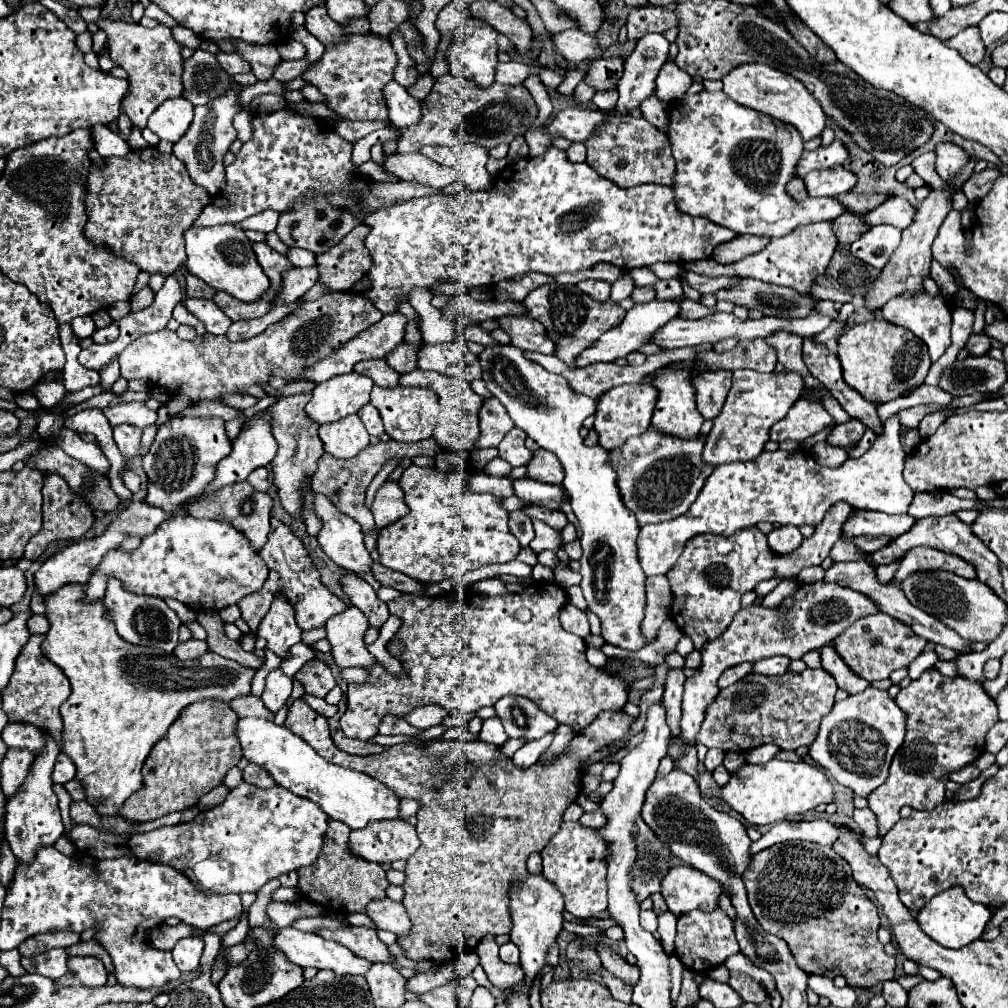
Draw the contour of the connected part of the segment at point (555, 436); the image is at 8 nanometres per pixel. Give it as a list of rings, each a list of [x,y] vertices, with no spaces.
[[[514,346],[486,348],[480,354],[480,364],[486,388],[504,404],[512,422],[540,448],[554,452],[564,466],[562,486],[568,490],[572,510],[582,526],[580,544],[584,554],[580,558],[580,588],[588,610],[600,618],[600,634],[604,642],[630,652],[640,650],[644,646],[640,628],[646,604],[646,576],[636,558],[636,536],[640,528],[636,516],[620,498],[616,472],[606,464],[608,450],[600,446],[584,446],[584,440],[578,434],[584,418],[596,412],[596,400],[574,392],[564,376],[550,374],[542,366],[528,362],[522,356],[522,350]]]

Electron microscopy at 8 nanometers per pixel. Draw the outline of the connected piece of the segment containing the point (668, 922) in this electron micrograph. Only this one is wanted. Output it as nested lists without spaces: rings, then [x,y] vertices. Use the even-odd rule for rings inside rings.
[[[660,914],[658,916],[658,936],[666,938],[666,946],[670,948],[668,954],[674,954],[674,938],[676,938],[676,916],[672,914]]]

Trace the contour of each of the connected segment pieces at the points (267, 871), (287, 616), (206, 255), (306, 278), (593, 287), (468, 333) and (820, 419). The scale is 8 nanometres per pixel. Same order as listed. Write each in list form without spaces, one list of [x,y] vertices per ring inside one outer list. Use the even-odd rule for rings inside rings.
[[[242,782],[240,786],[230,790],[222,804],[214,806],[212,810],[200,812],[192,822],[162,826],[146,834],[136,834],[130,838],[128,846],[138,860],[154,860],[158,864],[168,864],[178,872],[186,874],[192,882],[198,884],[200,890],[208,894],[244,894],[258,892],[268,880],[278,878],[280,874],[286,874],[290,870],[298,870],[300,866],[312,864],[320,854],[326,826],[328,818],[320,808],[316,808],[314,802],[290,794],[286,788],[280,786],[262,790]]]
[[[276,598],[272,602],[270,612],[260,622],[260,628],[256,632],[260,638],[266,638],[268,650],[272,650],[280,660],[286,660],[290,656],[290,648],[298,644],[302,638],[302,630],[296,626],[294,620],[294,608],[284,598]]]
[[[236,224],[224,226],[210,226],[210,228],[196,228],[192,226],[186,234],[186,270],[194,276],[202,278],[216,290],[228,292],[230,296],[242,302],[254,302],[268,290],[268,278],[262,272],[260,264],[256,262],[256,254],[252,250],[252,242],[246,238],[244,230]]]
[[[316,266],[284,270],[284,290],[280,290],[280,298],[276,298],[276,306],[296,302],[296,298],[304,296],[316,284],[316,280],[318,280]]]
[[[584,280],[584,282],[580,282],[580,288],[588,296],[592,296],[592,298],[596,298],[600,302],[610,298],[610,284],[608,282],[602,282],[602,280]]]
[[[468,326],[468,328],[462,330],[462,334],[464,334],[470,342],[478,342],[478,344],[482,344],[482,346],[500,346],[500,344],[492,338],[492,334],[486,332],[486,330],[482,330],[480,326]]]
[[[800,398],[788,414],[776,422],[770,430],[770,440],[782,442],[782,440],[796,440],[802,442],[816,432],[822,432],[824,428],[832,428],[834,418],[824,410],[822,402]]]

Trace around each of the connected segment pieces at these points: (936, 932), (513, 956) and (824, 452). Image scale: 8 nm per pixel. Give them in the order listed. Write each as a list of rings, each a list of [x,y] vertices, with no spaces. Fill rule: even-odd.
[[[952,886],[940,894],[936,894],[916,916],[916,922],[918,926],[924,930],[924,934],[928,934],[934,942],[938,942],[940,946],[944,948],[962,948],[974,940],[978,940],[988,922],[990,922],[992,914],[990,914],[990,908],[988,906],[982,906],[982,904],[976,904],[972,902],[964,890],[960,886]]]
[[[512,942],[502,944],[500,946],[500,958],[504,962],[508,962],[508,964],[518,964],[520,962],[520,950],[518,950],[518,946],[512,944]]]
[[[818,442],[812,452],[816,454],[814,458],[820,466],[840,466],[848,458],[842,448],[834,448],[828,442]]]

